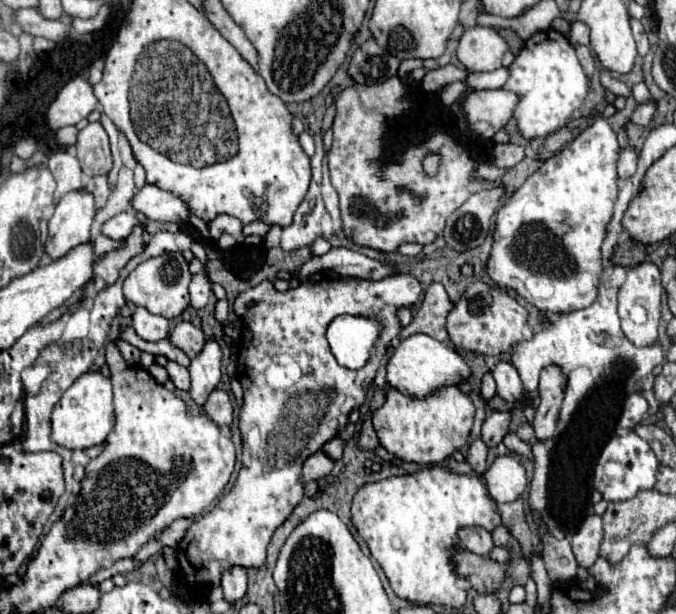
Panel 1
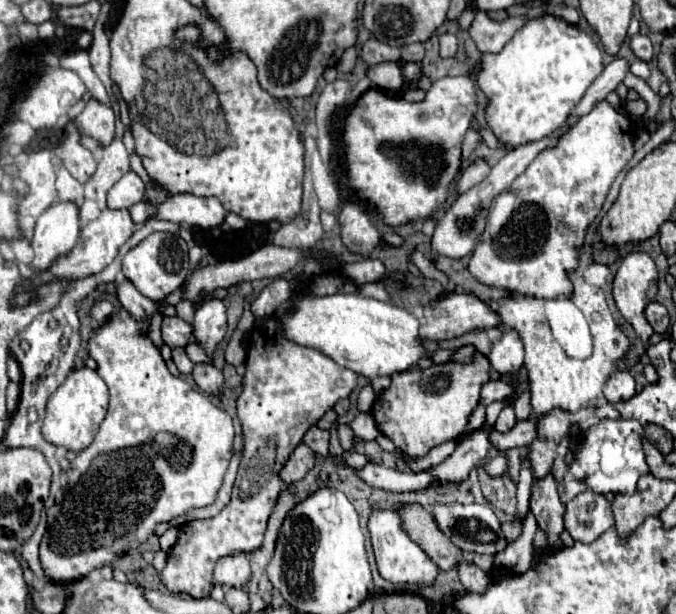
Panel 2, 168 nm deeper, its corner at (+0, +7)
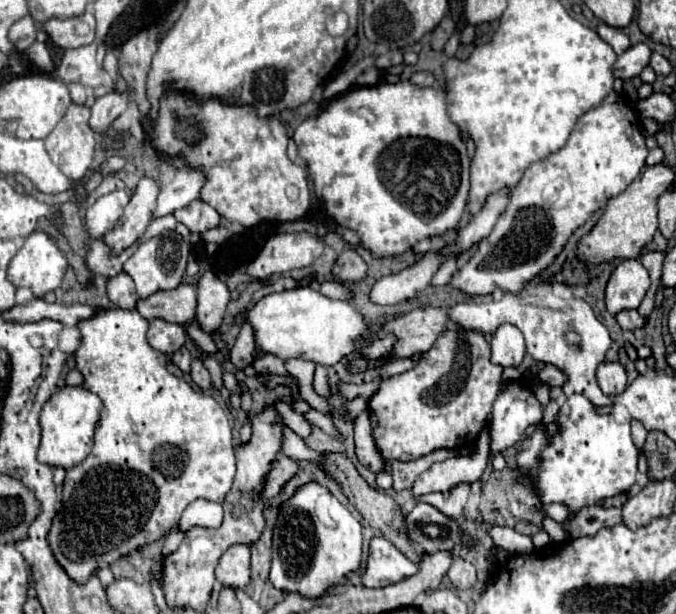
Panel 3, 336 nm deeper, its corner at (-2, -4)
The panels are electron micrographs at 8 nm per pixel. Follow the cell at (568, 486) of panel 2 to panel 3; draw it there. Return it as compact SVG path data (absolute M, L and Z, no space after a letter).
M554 503L554 505L558 505L558 509L556 507L542 507L542 511L544 513L548 513L552 519L556 519L556 521L564 521L568 515L570 515L570 511L568 511L568 507L566 505L562 505L562 503Z

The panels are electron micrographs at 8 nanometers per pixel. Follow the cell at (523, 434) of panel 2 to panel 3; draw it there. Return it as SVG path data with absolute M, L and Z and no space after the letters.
M484 429L478 435L476 441L476 451L472 455L458 455L440 463L434 463L430 469L426 469L410 487L412 497L420 497L432 491L450 491L460 483L474 483L484 467L486 467L486 459L488 459L488 445L490 445L490 435Z

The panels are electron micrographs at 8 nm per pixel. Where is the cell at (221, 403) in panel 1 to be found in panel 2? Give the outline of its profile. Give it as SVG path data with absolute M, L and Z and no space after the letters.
M196 364L192 376L194 376L194 382L200 386L202 392L208 392L214 396L218 396L222 386L224 386L222 372L216 370L212 364Z

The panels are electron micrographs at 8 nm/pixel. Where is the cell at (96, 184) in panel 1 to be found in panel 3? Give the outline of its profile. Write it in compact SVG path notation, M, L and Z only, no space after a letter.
M72 103L66 111L66 115L62 117L62 121L54 127L54 131L44 139L46 151L50 153L54 165L70 179L74 181L82 181L88 175L88 169L92 167L92 159L94 159L94 147L96 147L96 133L92 131L92 127L88 125L90 119L90 109L86 105L76 105Z

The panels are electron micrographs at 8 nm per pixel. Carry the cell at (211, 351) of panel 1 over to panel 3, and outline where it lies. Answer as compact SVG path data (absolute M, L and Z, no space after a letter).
M212 269L204 271L202 277L198 279L198 311L196 311L198 325L208 333L214 333L222 323L228 301L230 289L226 281Z

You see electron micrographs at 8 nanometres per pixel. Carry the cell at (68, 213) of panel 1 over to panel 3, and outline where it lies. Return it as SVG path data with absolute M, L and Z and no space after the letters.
M32 233L10 259L8 275L14 287L30 287L34 297L40 299L60 287L66 265L66 257L46 233Z

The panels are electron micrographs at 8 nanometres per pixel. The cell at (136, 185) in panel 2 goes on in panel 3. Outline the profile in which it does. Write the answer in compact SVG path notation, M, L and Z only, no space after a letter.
M120 189L100 197L86 209L86 231L92 239L102 239L108 231L114 229L120 219L126 203L130 201L130 191Z

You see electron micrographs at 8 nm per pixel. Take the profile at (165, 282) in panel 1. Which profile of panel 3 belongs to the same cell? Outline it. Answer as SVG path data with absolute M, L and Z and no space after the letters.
M166 231L158 237L152 237L148 241L142 241L136 249L136 253L124 263L124 271L134 279L136 283L136 293L138 297L148 297L156 291L164 289L174 289L180 285L184 269L186 269L186 259L188 259L188 243L178 235L176 231Z

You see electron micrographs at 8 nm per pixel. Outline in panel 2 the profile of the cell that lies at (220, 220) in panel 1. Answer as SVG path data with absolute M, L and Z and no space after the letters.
M190 194L168 196L164 204L158 206L154 220L170 220L188 226L216 228L226 220L226 210L216 198L196 198Z

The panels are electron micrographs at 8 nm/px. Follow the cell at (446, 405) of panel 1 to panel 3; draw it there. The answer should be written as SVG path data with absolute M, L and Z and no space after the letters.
M446 329L430 351L420 355L420 361L400 375L384 379L380 389L370 397L368 411L372 431L376 431L376 445L388 461L414 461L436 449L464 449L472 447L486 425L492 403L500 391L502 367L490 361L490 343L482 333L472 329Z

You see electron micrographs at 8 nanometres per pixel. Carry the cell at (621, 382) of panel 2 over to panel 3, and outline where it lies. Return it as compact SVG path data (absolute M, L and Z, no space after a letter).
M606 361L606 363L600 363L598 365L598 385L600 389L606 393L606 395L618 395L626 389L626 371L620 363L612 363L612 361Z

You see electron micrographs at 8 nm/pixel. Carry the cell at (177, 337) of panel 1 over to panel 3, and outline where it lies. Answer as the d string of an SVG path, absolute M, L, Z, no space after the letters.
M154 319L150 323L146 339L154 349L158 349L158 351L162 351L166 355L172 355L176 349L180 349L184 345L186 335L184 335L182 325L168 323L164 319Z

